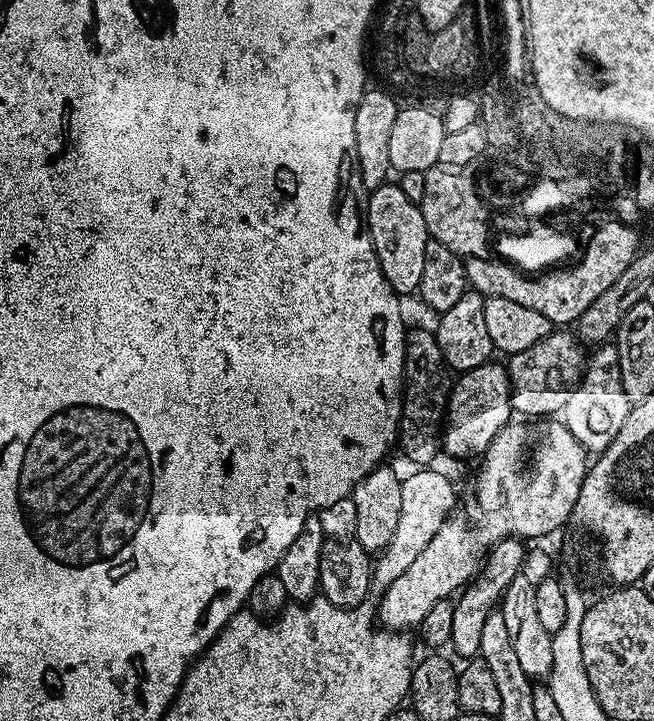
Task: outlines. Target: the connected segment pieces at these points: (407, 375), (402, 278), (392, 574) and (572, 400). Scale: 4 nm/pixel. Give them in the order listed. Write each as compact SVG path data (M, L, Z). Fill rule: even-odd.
M409 327L404 334L404 379L406 381L402 393L402 415L398 433L398 449L412 466L428 466L436 455L442 452L442 421L448 411L450 395L450 369L442 358L442 346L438 346L438 338L431 327Z
M396 182L371 189L366 196L366 231L372 238L388 285L398 294L415 293L422 282L422 262L426 258L426 242L430 239L419 204L410 202Z
M412 470L412 473L401 479L402 486L402 518L398 521L398 530L394 538L390 538L390 546L386 546L374 560L374 584L377 589L387 588L398 574L406 574L406 569L414 563L414 558L422 554L426 542L442 530L442 522L453 515L456 504L456 492L452 484L440 472L432 470Z
M605 342L595 349L596 352L587 357L584 377L580 385L570 394L562 413L562 422L578 438L578 442L589 453L605 452L612 439L622 430L622 422L626 422L630 405L626 398L626 390L622 390L620 367L618 366L618 350L615 343Z

